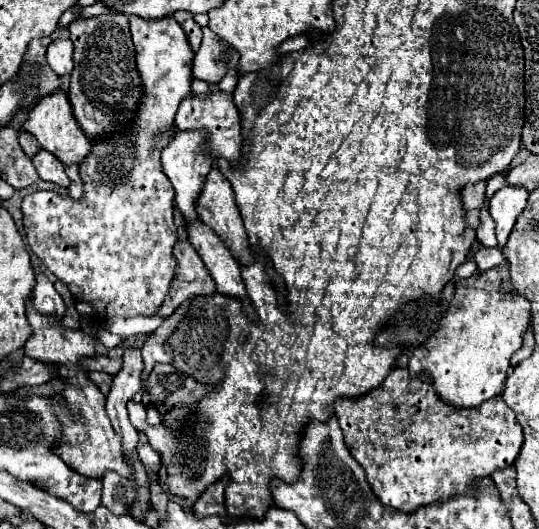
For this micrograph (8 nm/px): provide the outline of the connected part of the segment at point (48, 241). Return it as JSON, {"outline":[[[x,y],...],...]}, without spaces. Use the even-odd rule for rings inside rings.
{"outline":[[[132,16],[130,32],[136,48],[136,70],[142,82],[140,104],[130,118],[132,126],[118,126],[116,132],[102,134],[92,142],[90,154],[80,164],[80,178],[84,184],[84,196],[80,200],[52,190],[38,190],[22,200],[24,232],[32,252],[58,280],[68,286],[76,300],[88,302],[92,306],[92,318],[98,324],[114,316],[130,318],[158,314],[166,294],[170,292],[178,266],[172,254],[178,242],[174,226],[174,188],[162,172],[160,152],[172,142],[176,134],[174,114],[180,102],[192,96],[190,86],[194,52],[184,30],[172,16],[160,20]]]}

